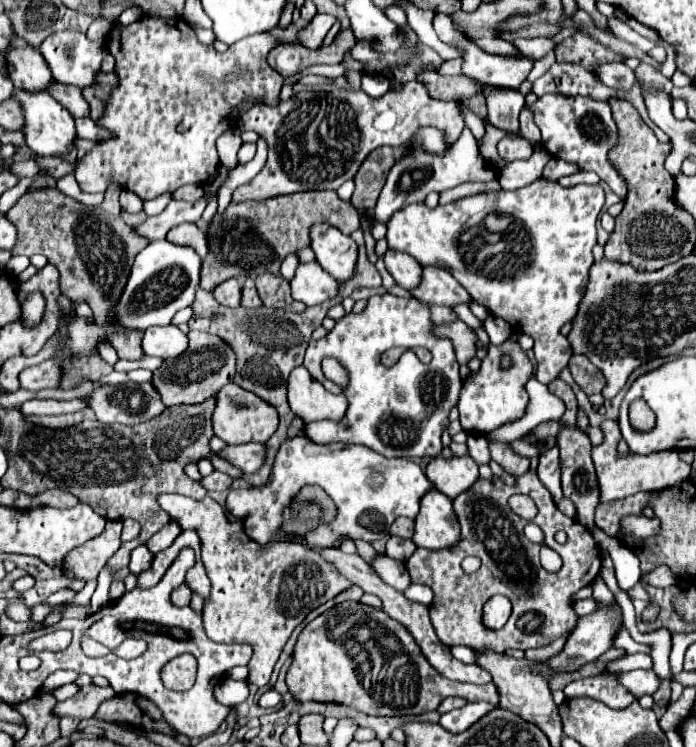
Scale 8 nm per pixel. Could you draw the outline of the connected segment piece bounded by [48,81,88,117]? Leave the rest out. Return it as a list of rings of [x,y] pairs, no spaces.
[[[52,81],[48,85],[48,93],[60,101],[72,113],[72,117],[88,117],[88,103],[76,85],[62,85],[58,81]]]

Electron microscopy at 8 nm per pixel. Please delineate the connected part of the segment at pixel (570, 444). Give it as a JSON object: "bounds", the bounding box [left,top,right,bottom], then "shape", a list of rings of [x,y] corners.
{"bounds":[548,379,600,529],"shape":[[[554,379],[552,383],[548,383],[548,389],[554,395],[558,395],[564,401],[564,405],[566,405],[566,413],[562,415],[562,421],[560,421],[562,429],[558,433],[558,449],[560,449],[560,465],[562,465],[562,491],[576,505],[578,521],[590,529],[590,527],[594,527],[594,509],[600,503],[598,479],[596,479],[596,473],[594,473],[592,457],[590,457],[592,443],[590,443],[588,435],[576,423],[578,405],[576,405],[576,395],[574,395],[572,387],[568,383],[564,383],[562,379]]]}

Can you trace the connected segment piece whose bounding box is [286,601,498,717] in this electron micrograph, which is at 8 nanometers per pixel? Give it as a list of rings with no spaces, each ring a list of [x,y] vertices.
[[[352,601],[322,613],[302,629],[286,683],[302,703],[342,703],[376,717],[422,715],[434,711],[446,697],[498,705],[494,683],[470,685],[438,677],[400,623],[390,619],[382,609]]]

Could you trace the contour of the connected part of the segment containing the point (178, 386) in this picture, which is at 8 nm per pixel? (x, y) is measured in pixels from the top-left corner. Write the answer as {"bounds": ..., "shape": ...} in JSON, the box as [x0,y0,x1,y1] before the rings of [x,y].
{"bounds":[152,331,236,407],"shape":[[[188,331],[188,349],[182,357],[164,359],[162,367],[152,371],[152,385],[162,395],[162,403],[166,407],[174,405],[198,405],[214,397],[226,383],[232,381],[236,373],[234,351],[222,343],[222,339],[202,333],[202,331]]]}

